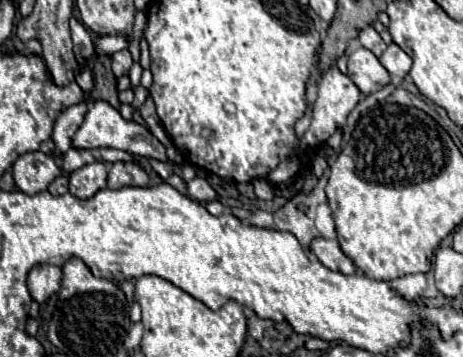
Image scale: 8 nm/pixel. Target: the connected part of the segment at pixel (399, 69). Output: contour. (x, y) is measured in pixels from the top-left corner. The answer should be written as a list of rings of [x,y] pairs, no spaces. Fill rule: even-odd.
[[[390,44],[384,54],[380,56],[380,64],[392,74],[392,76],[406,76],[412,68],[412,58],[398,48],[396,44]]]

